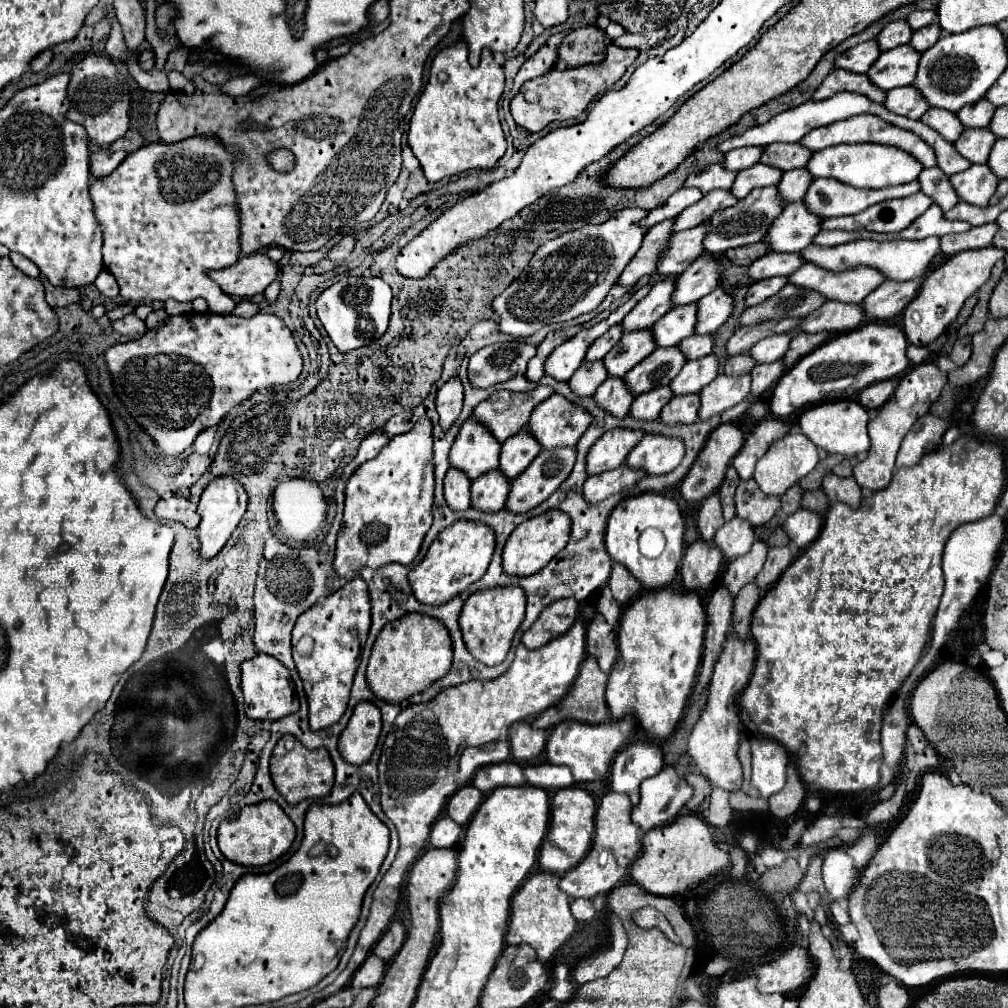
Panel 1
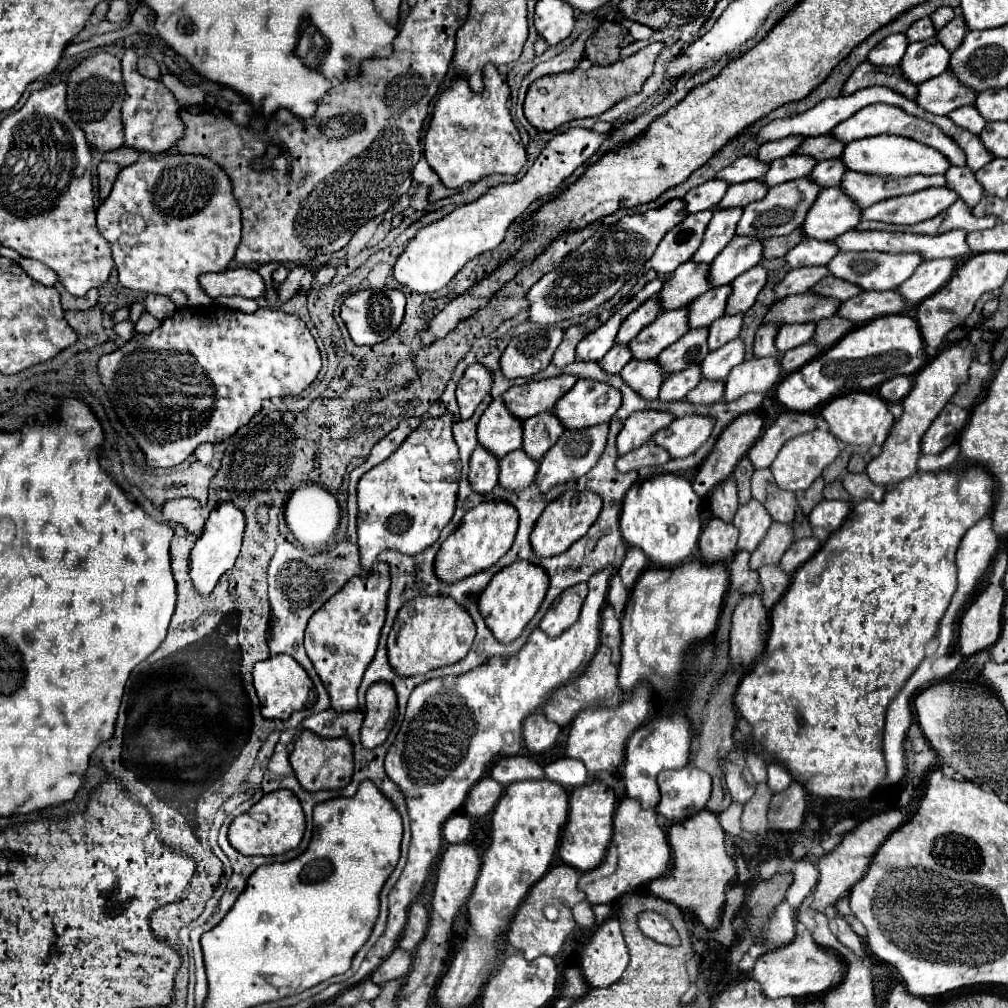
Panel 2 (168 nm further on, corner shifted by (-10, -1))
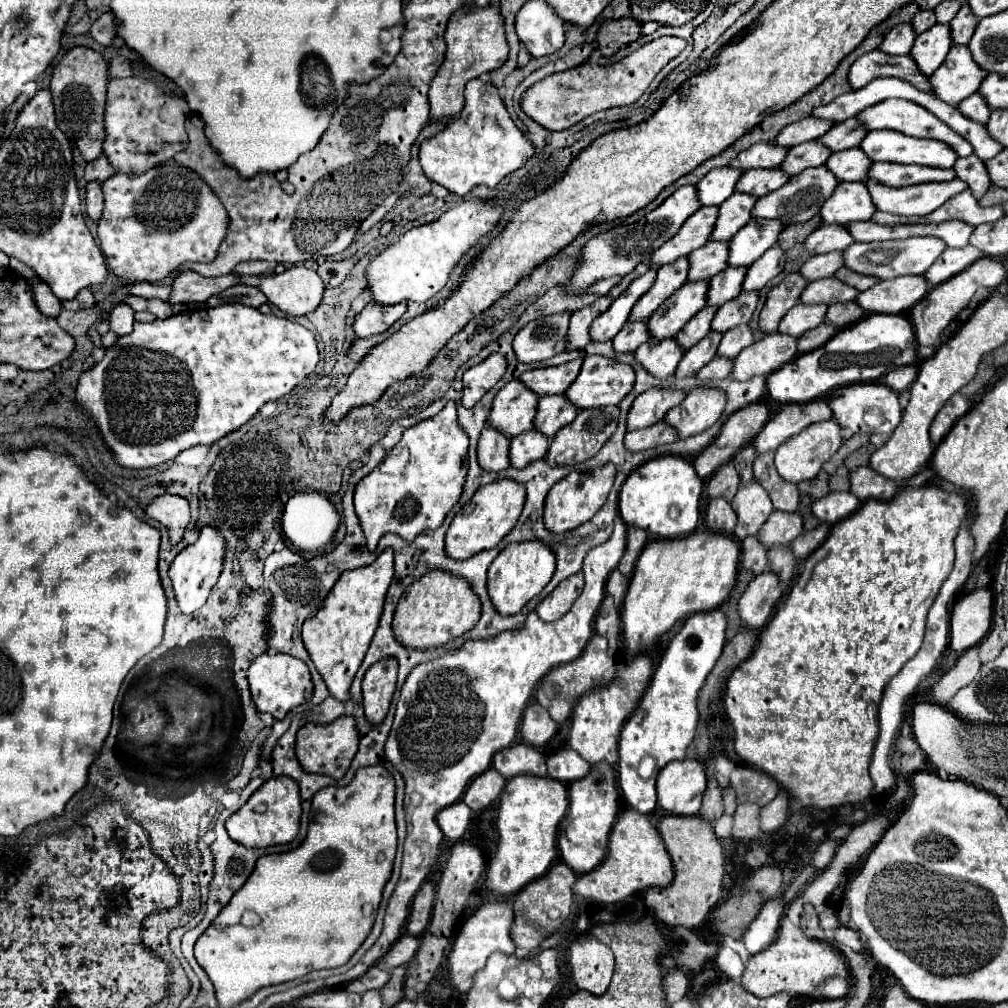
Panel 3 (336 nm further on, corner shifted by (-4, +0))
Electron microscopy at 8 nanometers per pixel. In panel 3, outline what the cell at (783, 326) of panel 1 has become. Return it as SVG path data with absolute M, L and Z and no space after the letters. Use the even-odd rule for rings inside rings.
M820 278L808 284L808 288L802 292L804 304L836 304L836 302L852 302L856 300L860 292L856 288L850 288L848 284L842 284L838 278Z

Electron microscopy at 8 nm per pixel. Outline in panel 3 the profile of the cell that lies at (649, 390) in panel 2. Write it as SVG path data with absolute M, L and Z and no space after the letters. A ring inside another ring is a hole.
M676 338L666 340L648 340L636 350L636 358L652 376L658 376L660 380L666 380L670 374L674 374L678 362L684 356L684 348L678 344Z

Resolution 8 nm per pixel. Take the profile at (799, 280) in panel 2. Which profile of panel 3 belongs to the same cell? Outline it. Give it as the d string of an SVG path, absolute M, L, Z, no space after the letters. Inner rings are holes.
M830 252L830 254L818 254L818 256L812 256L802 268L800 272L812 282L812 280L818 280L818 278L828 278L832 276L838 268L842 268L842 254L844 252Z

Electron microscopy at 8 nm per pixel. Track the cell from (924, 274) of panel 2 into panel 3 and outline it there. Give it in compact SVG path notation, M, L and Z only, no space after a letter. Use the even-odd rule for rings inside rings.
M966 246L966 248L948 248L946 252L942 252L942 256L930 266L930 272L926 272L928 284L930 286L938 286L944 280L952 278L954 274L960 274L964 268L968 268L970 264L974 264L976 260L980 260L984 254L974 248L974 246Z

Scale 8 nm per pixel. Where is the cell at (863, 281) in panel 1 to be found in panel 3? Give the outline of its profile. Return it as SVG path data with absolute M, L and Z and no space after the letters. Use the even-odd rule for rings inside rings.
M918 236L918 238L888 240L888 242L856 242L844 250L844 266L860 274L876 276L880 280L890 280L906 274L924 274L944 250L946 242L934 236Z

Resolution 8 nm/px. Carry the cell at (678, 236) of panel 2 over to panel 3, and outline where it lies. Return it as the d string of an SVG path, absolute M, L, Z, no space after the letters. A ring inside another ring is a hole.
M704 206L698 212L694 212L694 216L686 220L682 232L678 232L678 236L674 236L670 244L664 244L652 254L654 266L670 264L680 256L688 256L692 250L702 248L710 240L716 218L718 218L718 206Z

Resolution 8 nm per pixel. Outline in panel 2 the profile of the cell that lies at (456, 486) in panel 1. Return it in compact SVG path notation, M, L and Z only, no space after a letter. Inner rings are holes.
M480 445L474 449L470 457L470 471L468 471L468 483L474 493L488 495L496 487L496 457L488 453L486 449L480 449Z

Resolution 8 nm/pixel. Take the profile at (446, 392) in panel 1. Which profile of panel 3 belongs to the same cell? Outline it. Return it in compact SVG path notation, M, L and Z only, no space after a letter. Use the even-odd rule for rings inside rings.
M490 354L484 362L464 372L464 396L462 404L472 408L506 372L506 358L502 354Z

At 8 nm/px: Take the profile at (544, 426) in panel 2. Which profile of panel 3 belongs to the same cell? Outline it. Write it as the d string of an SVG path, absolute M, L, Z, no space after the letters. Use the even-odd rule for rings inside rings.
M542 396L538 402L538 412L534 420L534 428L544 432L546 436L554 436L560 428L570 424L580 414L580 408L572 404L566 396Z

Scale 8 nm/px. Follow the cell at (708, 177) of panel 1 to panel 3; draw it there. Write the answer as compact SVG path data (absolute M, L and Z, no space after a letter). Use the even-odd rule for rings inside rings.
M758 142L754 146L750 146L748 150L740 152L730 166L734 168L742 168L742 170L750 170L750 168L778 168L782 164L782 160L786 158L788 150L774 144L774 142Z

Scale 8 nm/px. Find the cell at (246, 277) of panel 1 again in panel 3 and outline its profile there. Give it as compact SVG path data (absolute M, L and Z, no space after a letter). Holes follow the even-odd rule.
M180 272L172 282L172 292L168 304L188 304L188 302L206 302L210 296L220 294L222 290L238 284L234 274L218 276L218 278L204 278L196 272Z

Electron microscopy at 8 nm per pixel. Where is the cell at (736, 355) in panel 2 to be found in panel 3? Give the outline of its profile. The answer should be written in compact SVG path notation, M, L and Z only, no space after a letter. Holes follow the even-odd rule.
M740 324L740 326L734 326L730 328L720 346L718 346L718 356L728 356L728 358L736 358L738 352L746 346L750 346L754 342L754 332L750 328L750 324Z

